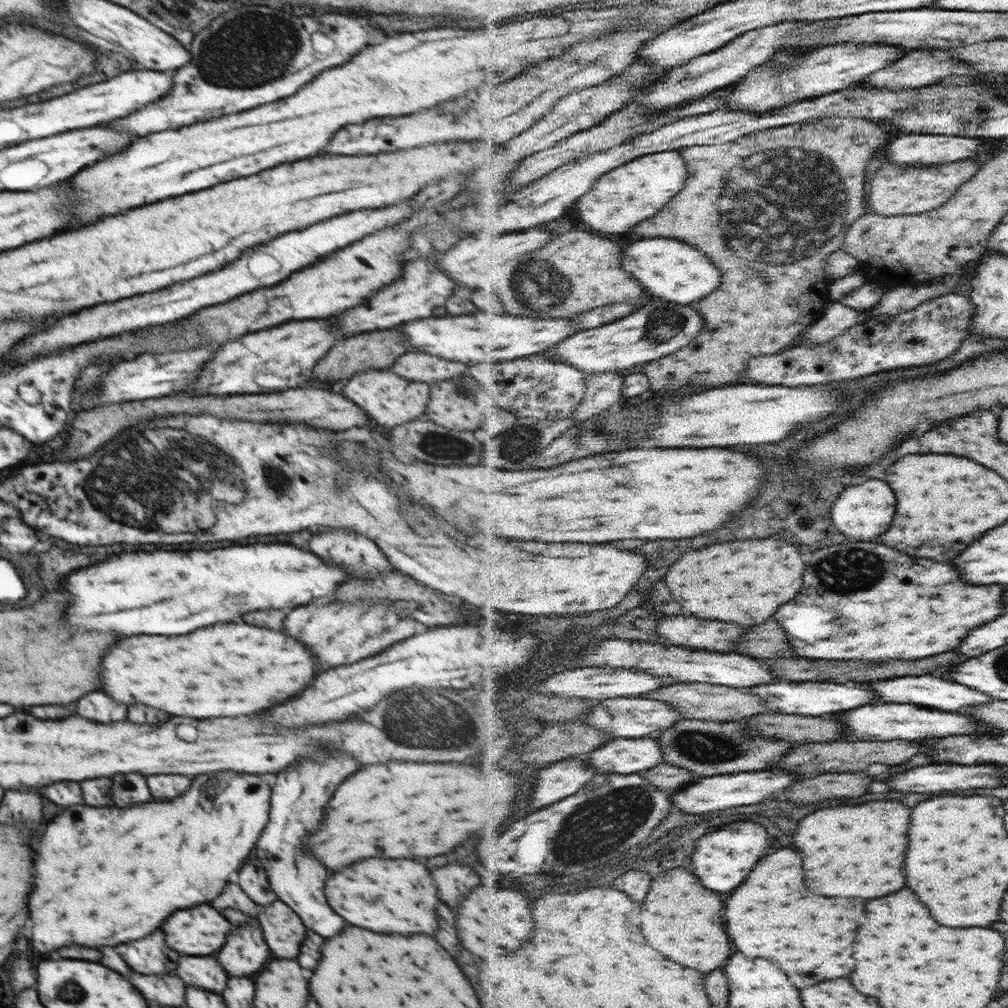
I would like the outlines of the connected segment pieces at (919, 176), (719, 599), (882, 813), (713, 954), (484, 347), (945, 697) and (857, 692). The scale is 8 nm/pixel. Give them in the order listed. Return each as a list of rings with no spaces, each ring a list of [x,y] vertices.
[[[889,160],[875,173],[876,178],[871,180],[867,193],[870,209],[884,216],[924,214],[942,207],[960,184],[964,184],[976,174],[976,170],[978,164],[974,160],[940,166],[904,166]]]
[[[738,540],[686,554],[668,574],[680,604],[700,618],[756,626],[776,616],[778,608],[800,596],[808,566],[798,546],[784,540]]]
[[[870,802],[864,806],[844,806],[826,808],[802,822],[796,834],[796,846],[808,864],[808,884],[822,896],[862,896],[862,898],[882,898],[900,892],[908,886],[906,858],[910,850],[910,824],[912,808],[902,802]]]
[[[674,868],[656,878],[644,902],[644,934],[668,958],[702,972],[714,972],[734,954],[724,910],[724,900],[718,892],[706,888],[690,870]]]
[[[472,314],[472,316],[446,316],[412,320],[400,326],[404,338],[412,348],[428,352],[438,358],[472,364],[494,363],[523,359],[548,350],[548,346],[560,344],[578,332],[572,320],[536,320],[524,316],[502,316],[502,314]]]
[[[904,676],[904,678],[894,678],[894,680],[882,680],[876,684],[864,684],[870,690],[874,690],[884,702],[900,702],[900,704],[920,704],[920,706],[928,706],[928,708],[936,708],[936,710],[970,710],[974,705],[992,701],[992,696],[986,696],[980,690],[968,690],[963,684],[956,682],[948,682],[942,678],[934,678],[934,676]]]
[[[776,682],[764,683],[752,687],[752,694],[762,696],[772,713],[804,714],[804,716],[824,716],[830,712],[842,712],[856,706],[864,706],[874,702],[874,694],[860,686],[842,686],[832,682]]]

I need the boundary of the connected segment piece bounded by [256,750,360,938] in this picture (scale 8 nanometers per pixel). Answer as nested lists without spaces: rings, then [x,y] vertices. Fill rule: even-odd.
[[[326,750],[322,756],[312,760],[300,760],[292,768],[276,774],[276,784],[272,786],[270,800],[270,820],[256,842],[256,856],[264,864],[268,882],[276,896],[285,902],[299,918],[304,926],[324,938],[332,938],[346,928],[344,918],[340,918],[326,902],[324,882],[328,872],[322,864],[318,864],[312,856],[300,850],[302,840],[312,834],[322,818],[322,810],[330,800],[336,786],[350,774],[358,770],[358,762],[348,754],[340,754],[334,750]]]

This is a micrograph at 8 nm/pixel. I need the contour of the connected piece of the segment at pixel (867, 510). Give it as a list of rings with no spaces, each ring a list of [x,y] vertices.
[[[874,478],[862,486],[848,488],[834,508],[834,520],[836,520],[838,528],[848,536],[856,536],[858,540],[874,540],[878,536],[882,536],[884,532],[888,532],[896,514],[898,514],[896,492],[886,480],[878,480],[878,478]]]

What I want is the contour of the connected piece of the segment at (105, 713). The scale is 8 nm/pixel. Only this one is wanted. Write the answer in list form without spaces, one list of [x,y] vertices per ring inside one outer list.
[[[102,692],[86,694],[76,704],[76,714],[94,722],[120,722],[126,718],[126,706],[116,704],[112,698],[102,696]]]

